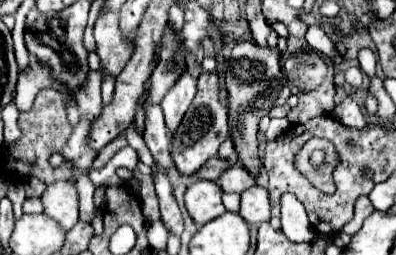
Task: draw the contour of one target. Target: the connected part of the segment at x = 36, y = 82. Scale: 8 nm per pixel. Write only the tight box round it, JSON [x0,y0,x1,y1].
[16,59,60,111]

